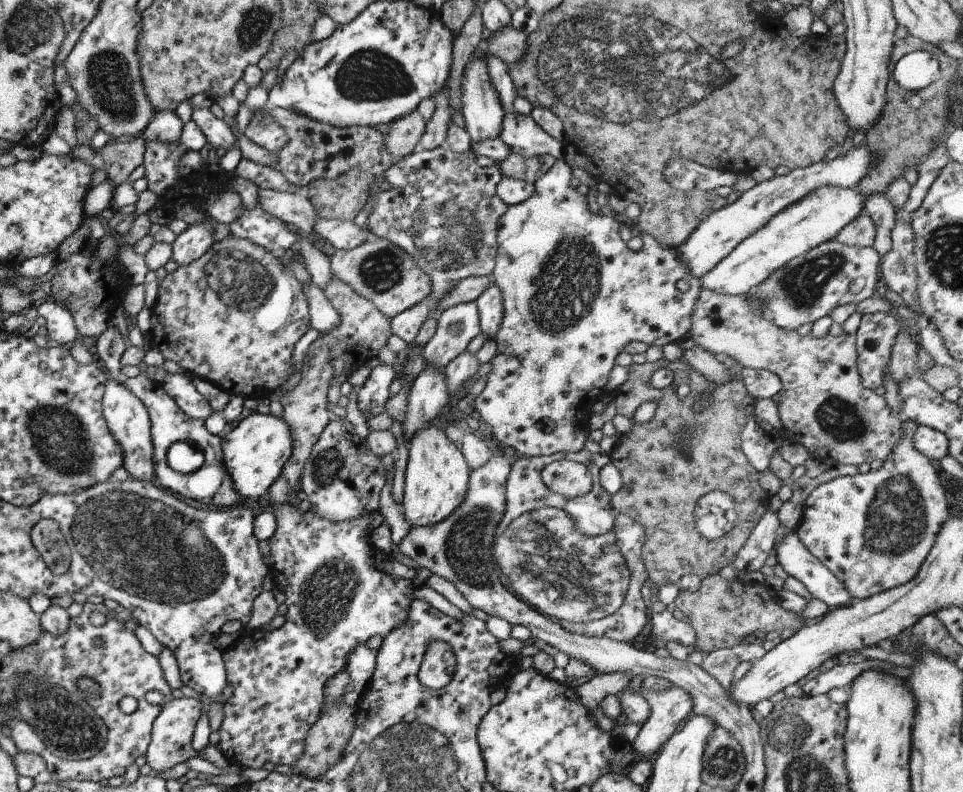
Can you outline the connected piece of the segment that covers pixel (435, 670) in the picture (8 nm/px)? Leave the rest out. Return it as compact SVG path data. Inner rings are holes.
M431 640L425 646L417 680L424 688L439 690L451 685L456 674L456 655L443 640Z

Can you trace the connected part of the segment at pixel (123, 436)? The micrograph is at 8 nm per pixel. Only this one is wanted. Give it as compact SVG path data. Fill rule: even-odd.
M107 376L103 384L101 398L101 412L107 430L111 432L113 440L117 440L123 456L122 468L129 472L132 480L152 481L153 462L151 456L150 421L145 406L133 392L122 384L121 380L114 380Z

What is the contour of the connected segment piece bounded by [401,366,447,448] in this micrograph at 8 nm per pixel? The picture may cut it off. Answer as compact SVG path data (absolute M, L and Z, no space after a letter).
M427 366L410 386L406 411L401 422L401 436L406 448L417 430L421 432L421 428L429 426L429 421L439 415L441 408L447 403L443 372L444 370Z

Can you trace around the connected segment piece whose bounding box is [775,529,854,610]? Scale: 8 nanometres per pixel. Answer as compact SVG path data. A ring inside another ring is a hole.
M785 529L783 538L777 540L775 557L779 566L783 568L783 572L785 572L787 576L793 576L795 580L801 582L811 597L824 602L828 610L841 608L841 606L849 606L849 604L854 601L851 592L845 590L845 586L841 584L841 580L837 580L825 566L822 566L809 552L807 552L805 546L799 542L795 530Z

